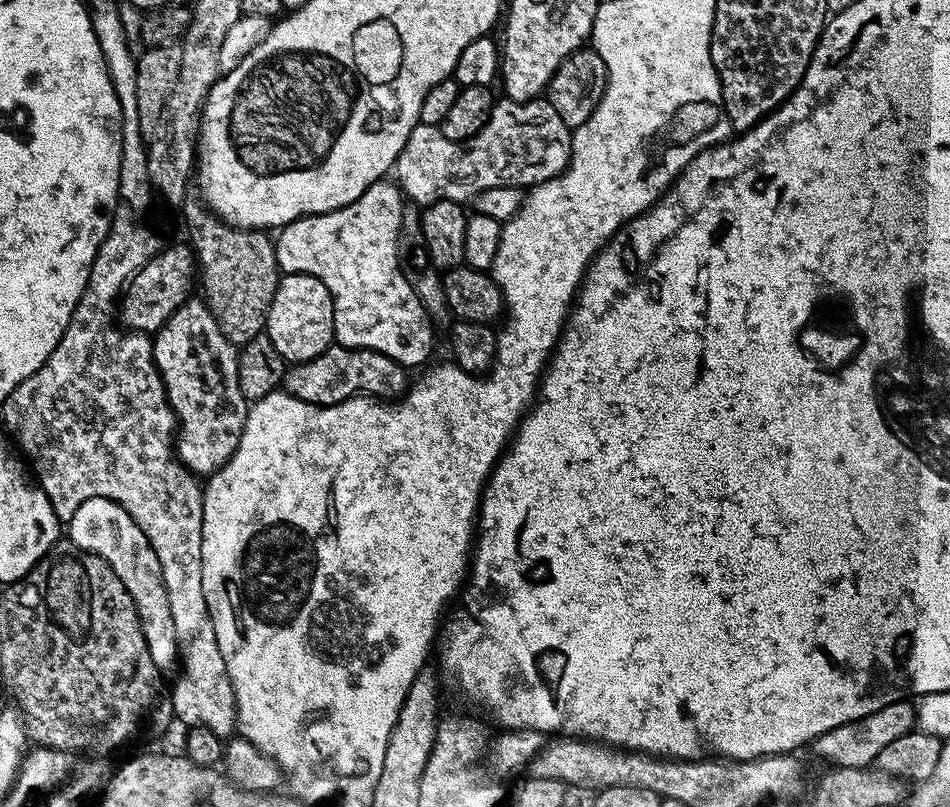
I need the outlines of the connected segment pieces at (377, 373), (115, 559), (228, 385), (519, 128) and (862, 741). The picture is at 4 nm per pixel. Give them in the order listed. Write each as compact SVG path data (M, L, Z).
M329 346L322 354L293 363L285 371L283 391L307 404L340 404L357 394L371 394L385 402L395 401L410 387L404 365L373 348Z
M90 498L74 510L71 520L66 524L66 536L73 544L83 550L102 558L122 578L122 586L130 590L150 658L154 658L161 670L175 669L180 651L174 638L174 618L170 618L170 598L166 598L166 586L162 582L162 570L146 534L126 514L118 502L106 498Z
M190 298L167 317L160 331L155 333L152 357L164 380L168 405L175 412L178 421L178 431L174 437L175 455L197 477L207 478L232 457L234 450L238 450L238 442L246 426L250 404L238 386L237 345L229 342L226 334L218 330L218 322L214 322L214 314L210 314L203 299Z
M500 98L492 107L490 122L486 122L486 126L482 126L482 130L478 130L478 134L474 134L474 138L469 140L451 140L446 138L446 134L442 134L440 127L435 124L417 124L410 138L406 138L402 154L398 154L394 176L397 176L395 179L403 195L409 201L417 200L412 202L420 206L433 204L436 200L472 202L478 194L494 190L494 186L510 186L524 190L555 176L561 176L566 171L572 157L572 134L573 129L568 128L562 118L558 118L558 110L554 110L554 106L550 106L547 99Z
M905 698L898 702L890 702L890 706L882 706L874 714L866 718L858 718L854 722L846 722L842 726L834 726L834 730L826 730L810 748L824 760L838 768L868 768L875 765L878 754L890 746L890 742L898 742L902 734L913 731L917 727L916 704L911 699Z

